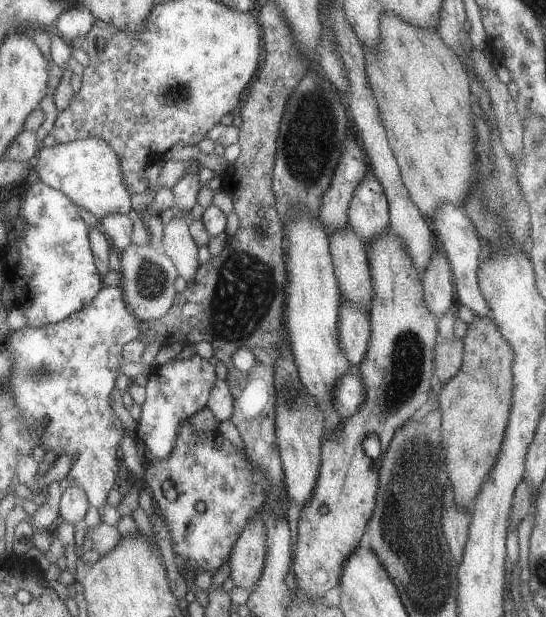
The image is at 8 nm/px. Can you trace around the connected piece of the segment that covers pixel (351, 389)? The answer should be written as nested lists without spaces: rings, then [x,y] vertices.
[[[344,374],[336,380],[336,386],[332,390],[334,410],[338,412],[340,418],[348,418],[362,406],[364,396],[366,396],[366,390],[360,378],[357,375]]]

